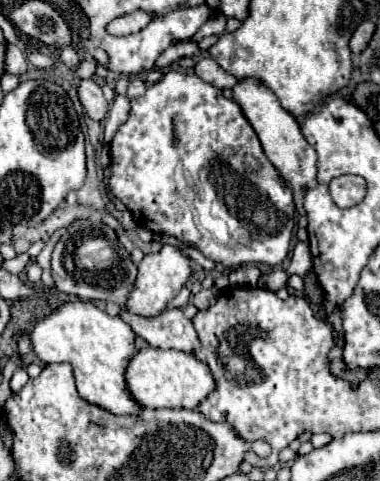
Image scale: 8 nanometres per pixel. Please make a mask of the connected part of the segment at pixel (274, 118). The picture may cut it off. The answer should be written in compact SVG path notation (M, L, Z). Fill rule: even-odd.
M243 79L233 87L233 99L241 105L245 117L249 119L251 127L255 129L261 147L267 155L267 159L275 165L277 173L289 183L289 187L293 189L293 197L295 197L295 207L299 213L299 220L297 223L297 237L300 241L308 240L307 232L307 218L305 217L305 210L303 208L303 195L307 189L317 187L317 153L315 149L305 141L299 123L295 121L295 117L291 113L287 113L277 97L263 85L259 85L259 81L255 79Z

